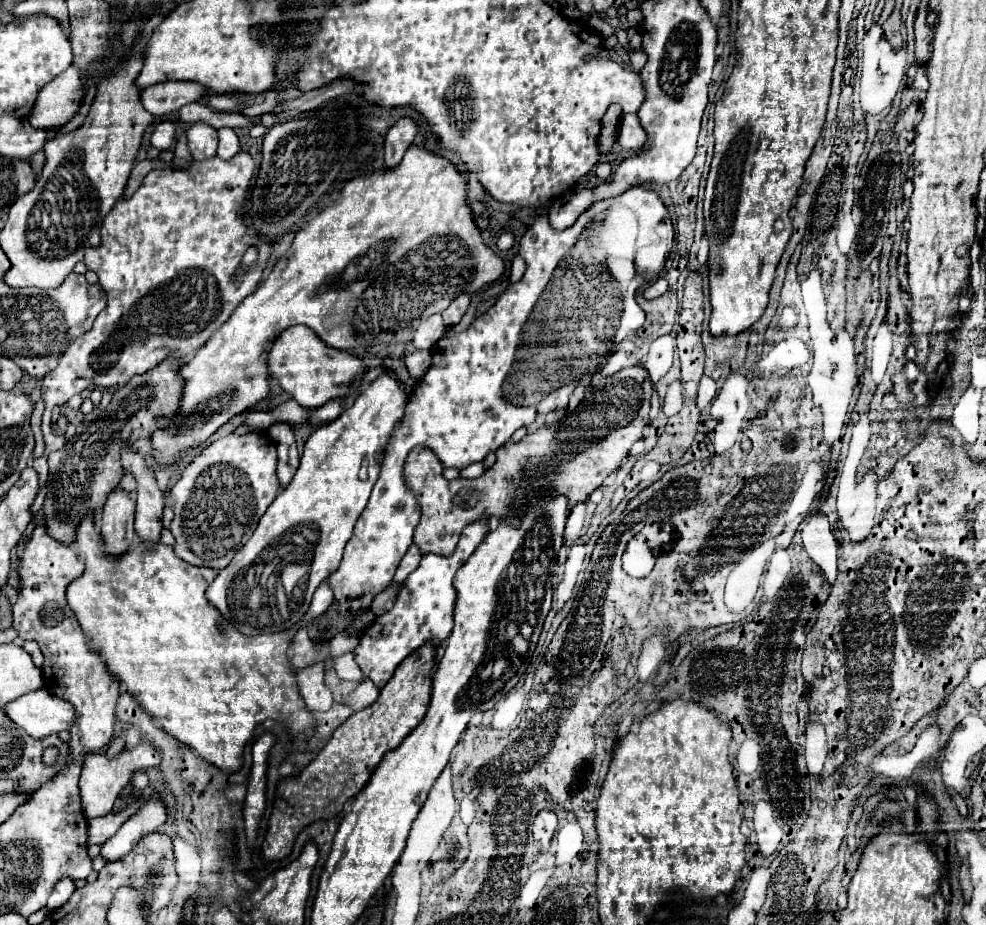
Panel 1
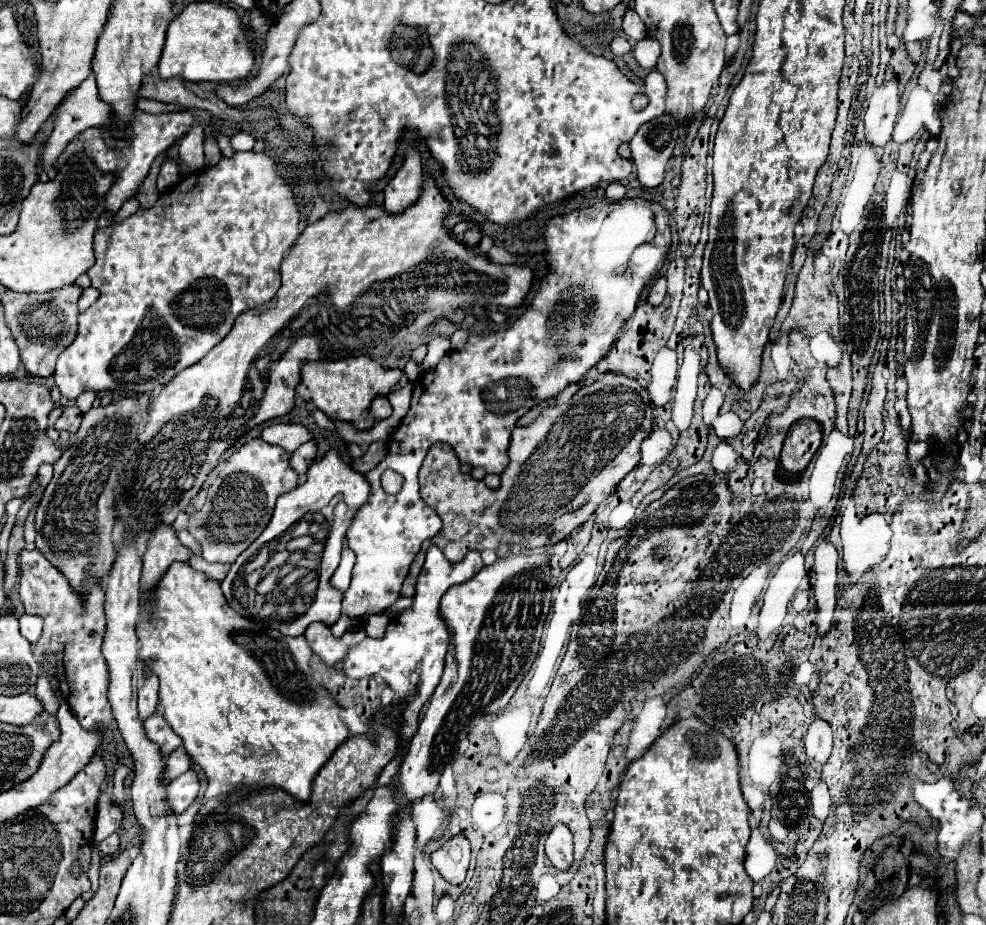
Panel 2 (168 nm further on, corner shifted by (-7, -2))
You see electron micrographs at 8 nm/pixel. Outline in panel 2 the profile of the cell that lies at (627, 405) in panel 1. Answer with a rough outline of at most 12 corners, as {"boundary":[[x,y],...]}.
{"boundary":[[606,373],[512,431],[498,489],[434,443],[420,495],[452,563],[536,545],[638,465],[650,395]]}

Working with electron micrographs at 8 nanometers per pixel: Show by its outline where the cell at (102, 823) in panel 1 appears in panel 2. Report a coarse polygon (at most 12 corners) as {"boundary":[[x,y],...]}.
{"boundary":[[182,749],[166,759],[162,785],[190,769],[190,759]]}

